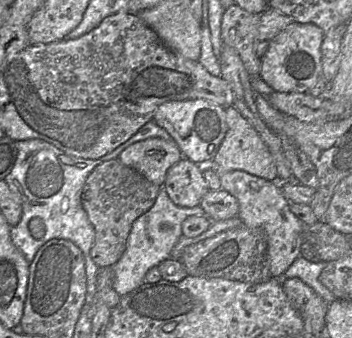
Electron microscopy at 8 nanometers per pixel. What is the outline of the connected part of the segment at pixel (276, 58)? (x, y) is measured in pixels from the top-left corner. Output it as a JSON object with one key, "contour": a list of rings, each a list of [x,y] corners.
{"contour":[[[292,22],[270,42],[261,57],[260,77],[277,92],[306,92],[321,77],[323,30],[312,23]]]}

